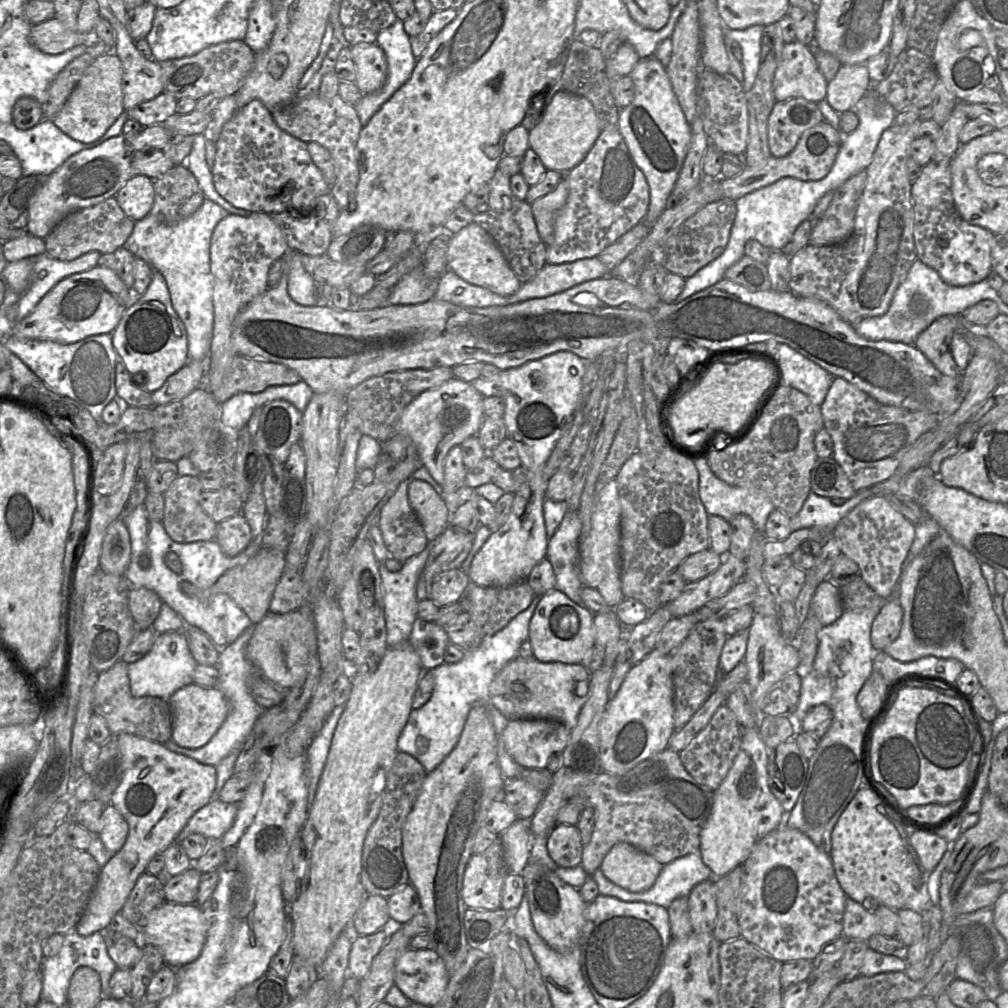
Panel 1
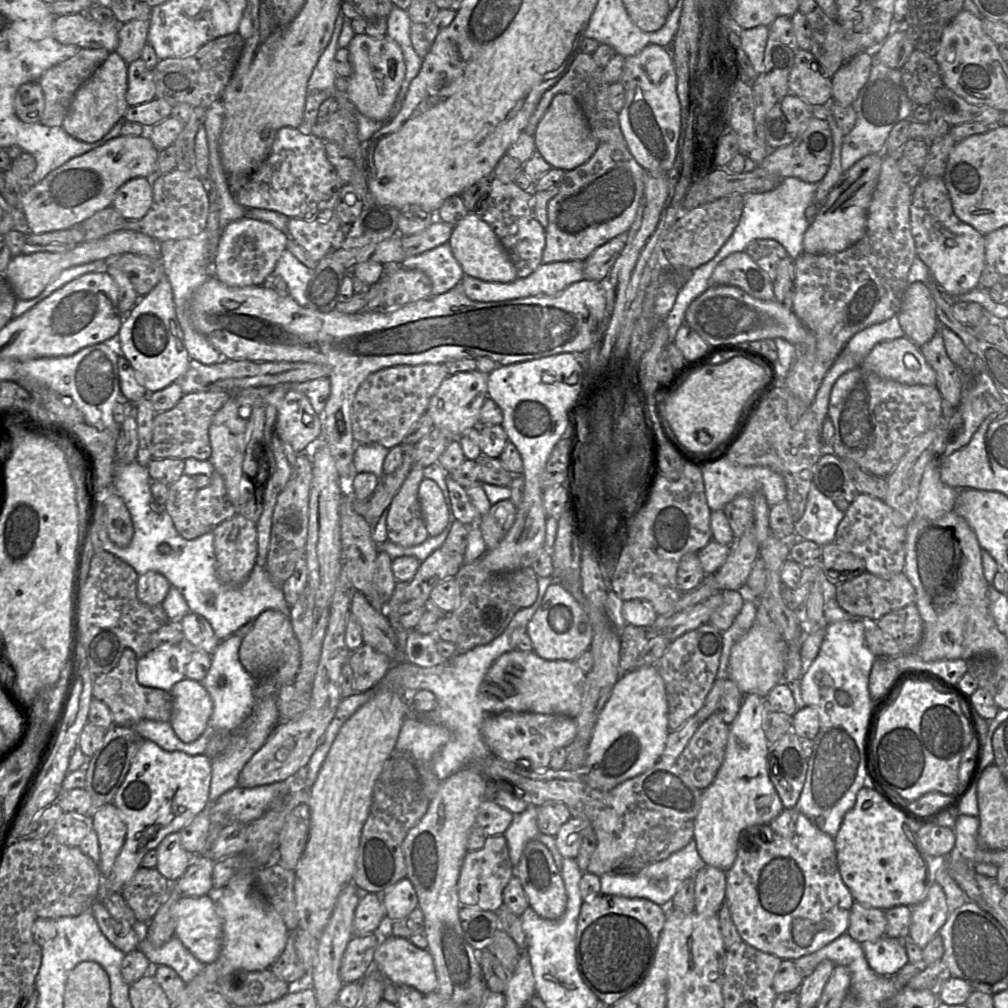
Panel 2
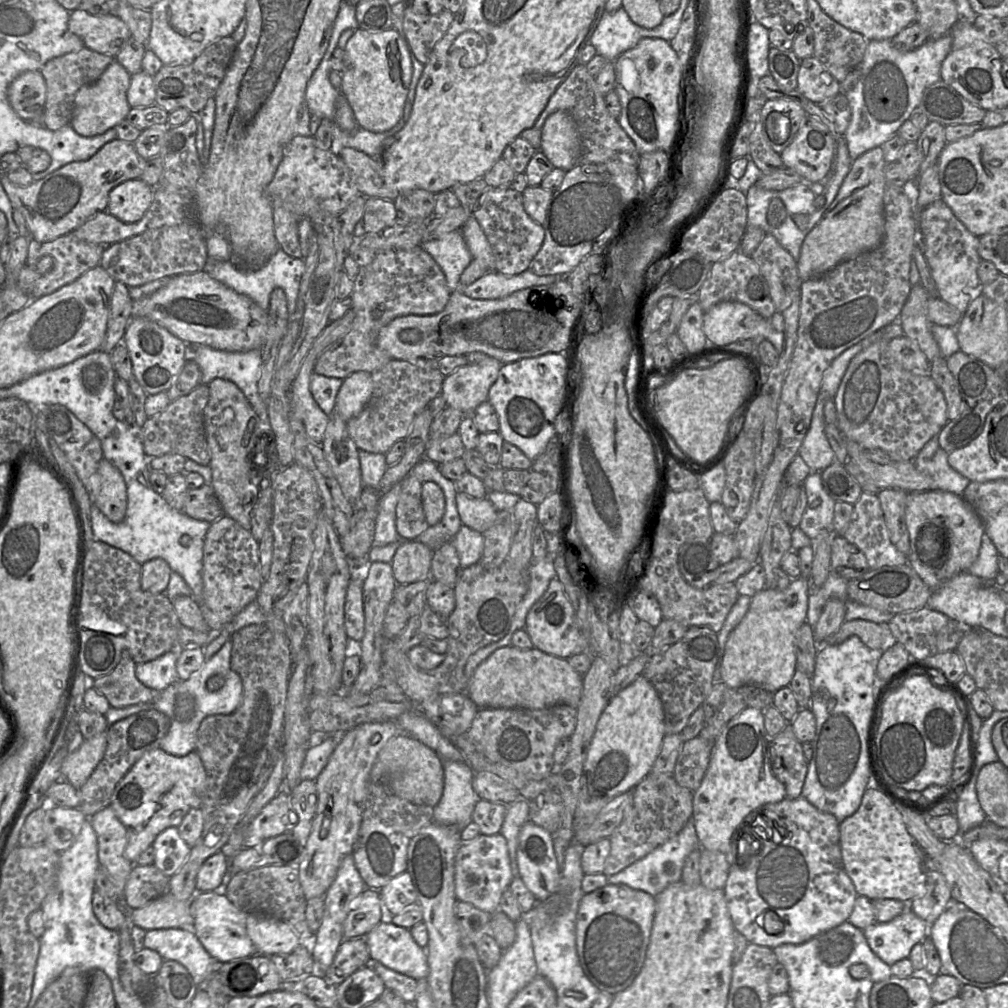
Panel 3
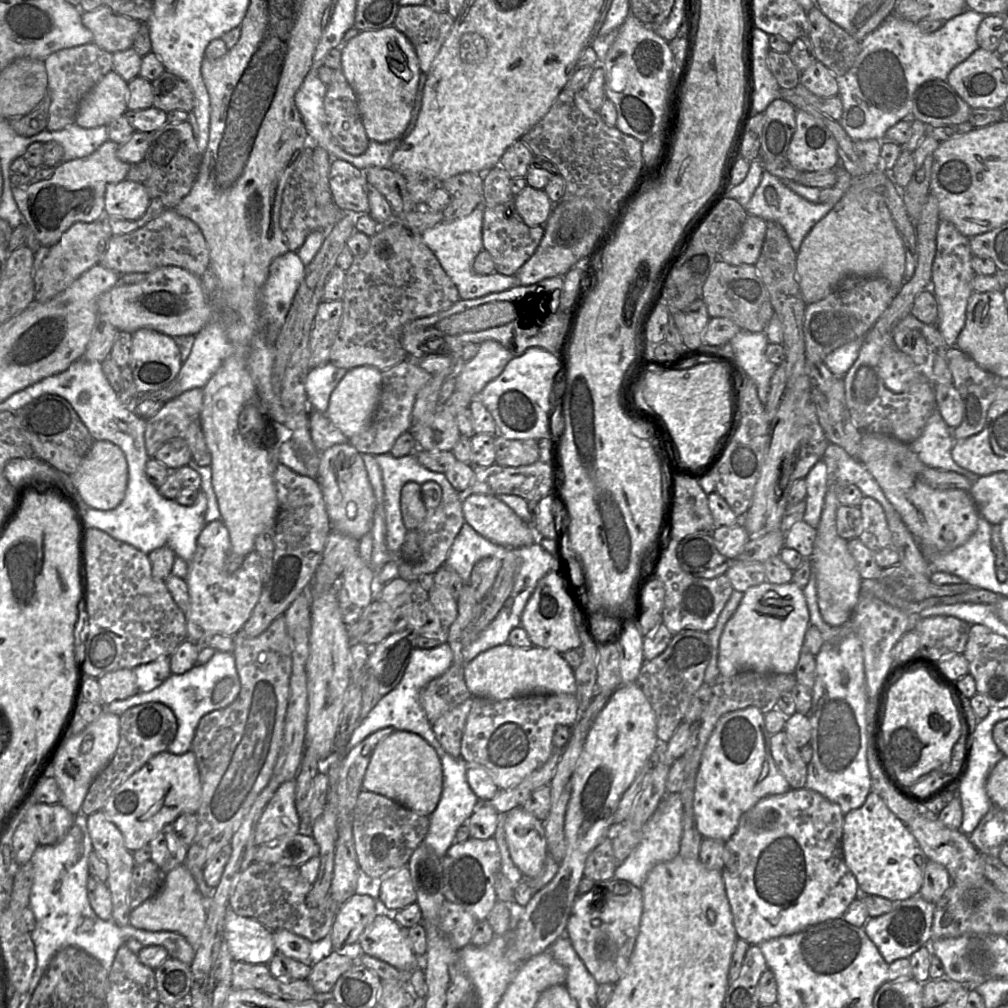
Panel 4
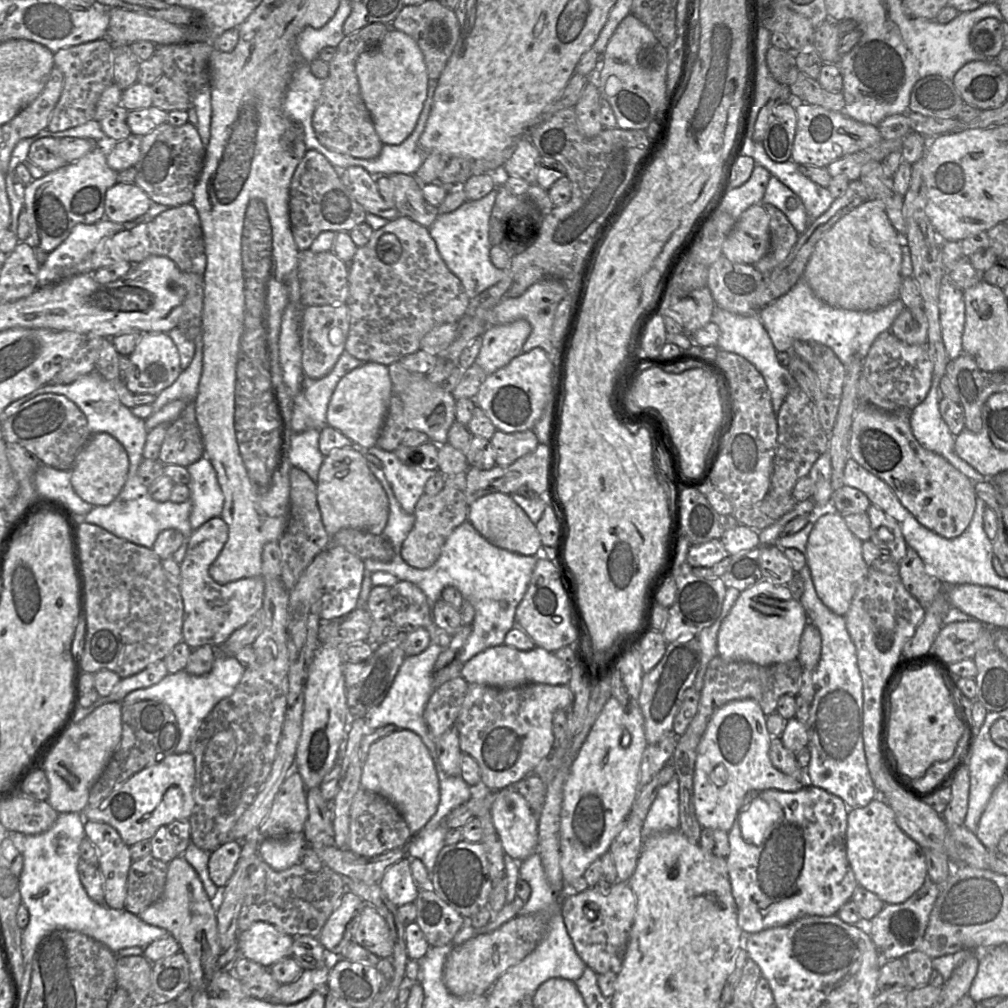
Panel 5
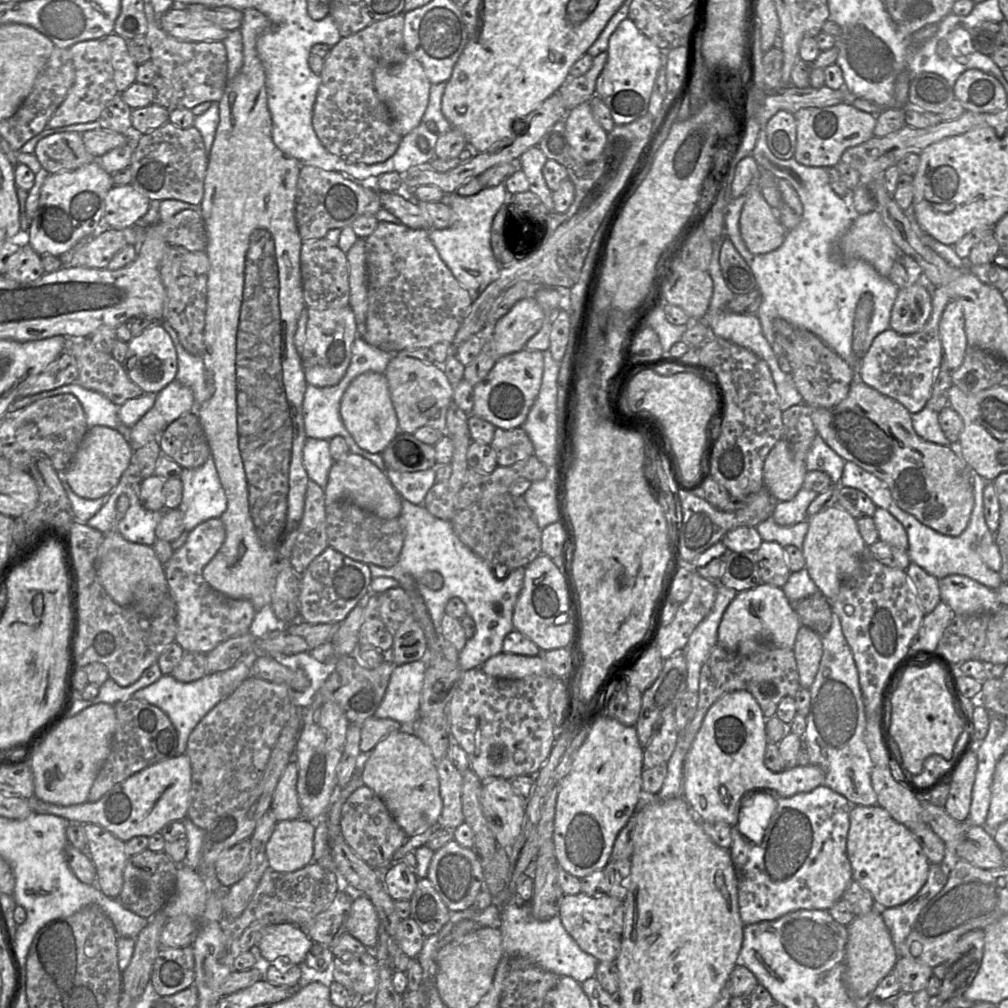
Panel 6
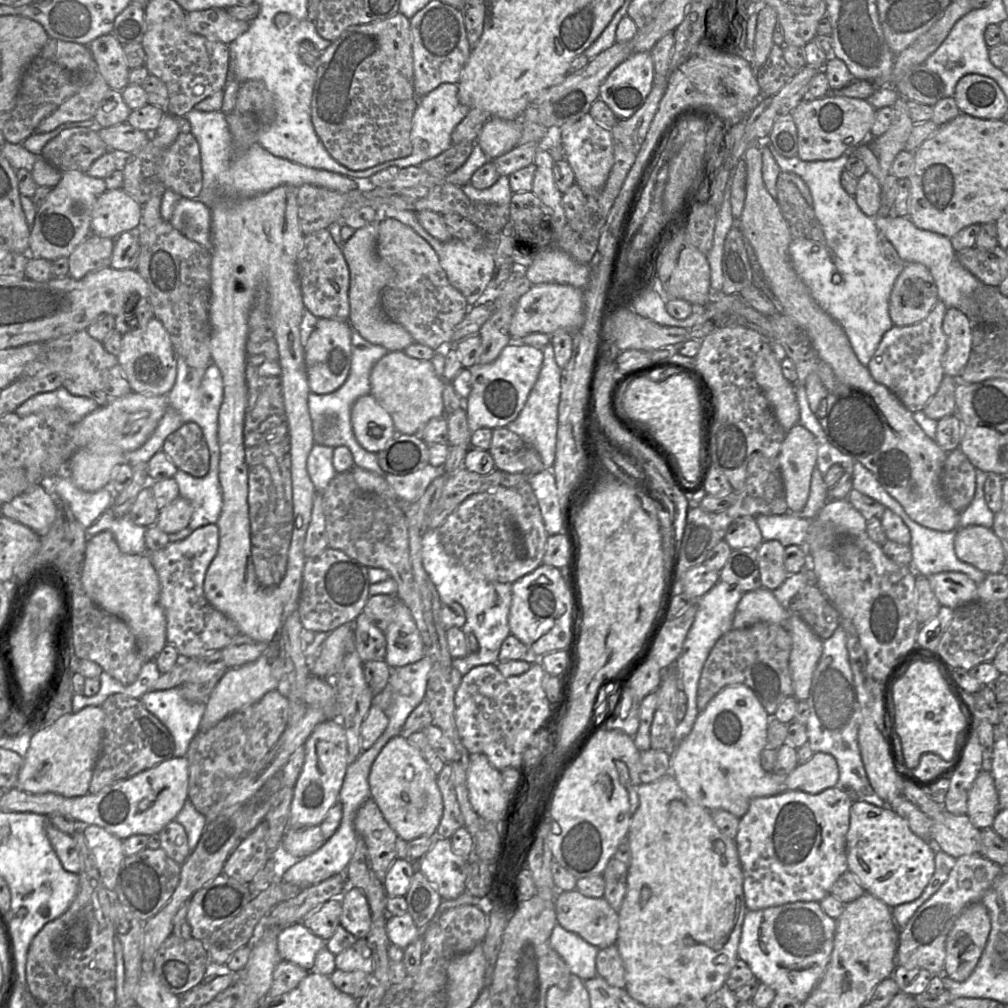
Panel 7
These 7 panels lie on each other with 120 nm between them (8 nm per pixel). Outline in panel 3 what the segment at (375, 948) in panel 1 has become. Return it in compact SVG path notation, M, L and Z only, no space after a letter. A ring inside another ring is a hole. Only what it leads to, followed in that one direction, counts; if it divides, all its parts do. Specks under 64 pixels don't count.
M365 937L344 939L323 978L327 983L337 986L361 967L370 965L370 962Z

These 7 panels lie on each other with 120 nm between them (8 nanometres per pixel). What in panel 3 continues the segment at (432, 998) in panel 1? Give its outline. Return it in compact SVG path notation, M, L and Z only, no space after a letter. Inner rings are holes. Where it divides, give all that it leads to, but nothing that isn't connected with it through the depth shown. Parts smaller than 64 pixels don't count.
M381 921L365 936L365 940L371 961L415 980L427 979L426 948L414 941L408 929Z

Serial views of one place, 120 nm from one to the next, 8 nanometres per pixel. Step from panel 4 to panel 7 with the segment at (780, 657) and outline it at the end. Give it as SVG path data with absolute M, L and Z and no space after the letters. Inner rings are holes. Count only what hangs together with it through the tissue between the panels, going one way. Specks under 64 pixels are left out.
M763 587L743 594L735 610L732 629L743 629L758 622L786 625L791 612Z

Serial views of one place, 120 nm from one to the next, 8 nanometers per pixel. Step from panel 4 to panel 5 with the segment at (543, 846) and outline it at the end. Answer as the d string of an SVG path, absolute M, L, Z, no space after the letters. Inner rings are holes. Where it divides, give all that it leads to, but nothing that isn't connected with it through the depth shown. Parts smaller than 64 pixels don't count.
M505 787L496 792L490 817L504 854L523 862L537 853L538 815L515 787Z

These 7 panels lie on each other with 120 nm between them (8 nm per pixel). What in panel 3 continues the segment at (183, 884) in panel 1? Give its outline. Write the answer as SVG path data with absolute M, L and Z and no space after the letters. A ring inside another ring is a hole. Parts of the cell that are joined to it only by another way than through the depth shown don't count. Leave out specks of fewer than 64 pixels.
M218 851L210 856L200 868L196 878L197 892L219 889L230 874L230 860L224 851Z

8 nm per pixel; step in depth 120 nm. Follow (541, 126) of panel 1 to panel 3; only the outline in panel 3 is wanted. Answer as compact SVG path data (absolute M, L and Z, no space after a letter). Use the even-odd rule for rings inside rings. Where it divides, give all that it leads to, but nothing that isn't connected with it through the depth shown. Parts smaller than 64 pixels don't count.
M566 111L550 114L542 127L540 150L555 168L568 171L582 154L582 143L573 117Z

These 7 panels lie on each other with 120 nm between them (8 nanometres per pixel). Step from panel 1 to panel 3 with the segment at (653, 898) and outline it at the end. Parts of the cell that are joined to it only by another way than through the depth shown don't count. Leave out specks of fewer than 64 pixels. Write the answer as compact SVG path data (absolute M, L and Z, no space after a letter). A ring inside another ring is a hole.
M692 817L683 829L672 839L657 847L644 858L634 862L624 870L607 878L610 885L623 884L655 897L670 884L681 881L682 868L687 856L694 849L702 849L695 831Z

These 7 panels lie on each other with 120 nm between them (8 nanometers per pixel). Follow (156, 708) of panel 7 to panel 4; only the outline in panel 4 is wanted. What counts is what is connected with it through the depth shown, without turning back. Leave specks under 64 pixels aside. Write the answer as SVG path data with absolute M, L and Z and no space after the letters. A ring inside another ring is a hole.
M216 651L215 655L203 665L195 665L183 674L171 674L160 686L149 692L137 694L123 700L116 700L104 705L104 710L121 716L126 710L148 702L161 702L167 705L175 714L178 722L178 731L168 751L173 754L184 754L191 750L192 742L200 719L215 710L224 709L238 697L241 689L233 653ZM223 679L231 679L232 687L226 697L218 703L212 700L216 685Z

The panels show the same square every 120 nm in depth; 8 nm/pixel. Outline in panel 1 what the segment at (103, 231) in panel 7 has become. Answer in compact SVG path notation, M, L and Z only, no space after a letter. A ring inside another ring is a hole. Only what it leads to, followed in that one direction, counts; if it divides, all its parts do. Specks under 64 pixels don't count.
M135 175L114 195L124 213L134 221L144 218L154 203L153 180L146 175Z

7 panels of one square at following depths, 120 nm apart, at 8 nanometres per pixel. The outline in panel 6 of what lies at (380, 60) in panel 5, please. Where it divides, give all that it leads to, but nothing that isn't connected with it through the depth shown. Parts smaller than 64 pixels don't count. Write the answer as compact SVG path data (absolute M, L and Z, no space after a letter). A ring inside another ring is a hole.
M408 55L401 64L375 69L373 80L378 98L390 112L393 131L403 138L420 124L428 105L431 83L421 63Z

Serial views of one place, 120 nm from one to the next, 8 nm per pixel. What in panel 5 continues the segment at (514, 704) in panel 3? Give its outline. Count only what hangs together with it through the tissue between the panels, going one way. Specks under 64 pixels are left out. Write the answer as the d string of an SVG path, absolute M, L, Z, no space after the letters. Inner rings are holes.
M502 644L487 648L464 663L461 676L468 684L482 684L501 689L515 688L527 683L567 685L570 680L570 668L554 653L541 647L520 651Z

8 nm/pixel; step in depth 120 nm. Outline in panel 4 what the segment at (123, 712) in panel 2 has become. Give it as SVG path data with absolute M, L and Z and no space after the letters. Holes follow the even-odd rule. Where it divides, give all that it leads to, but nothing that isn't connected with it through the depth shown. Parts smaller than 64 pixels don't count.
M119 669L98 678L104 705L127 699L139 691L133 669Z

